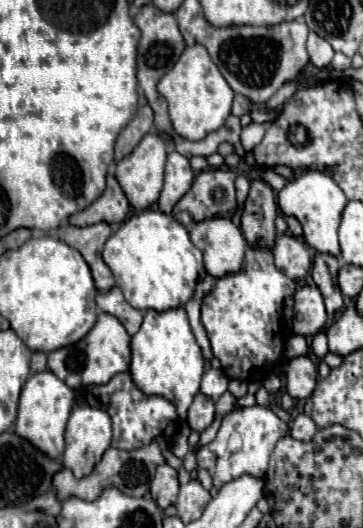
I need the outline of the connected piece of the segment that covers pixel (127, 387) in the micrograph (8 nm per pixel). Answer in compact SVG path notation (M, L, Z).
M128 372L116 374L108 384L102 384L96 388L94 394L94 386L84 388L84 398L88 404L98 404L98 408L102 408L104 412L110 414L112 418L112 446L120 448L120 450L136 450L142 448L144 444L150 444L154 440L160 438L168 438L172 440L174 432L176 432L176 410L174 404L168 402L162 396L146 396L142 394L136 384L132 382Z

